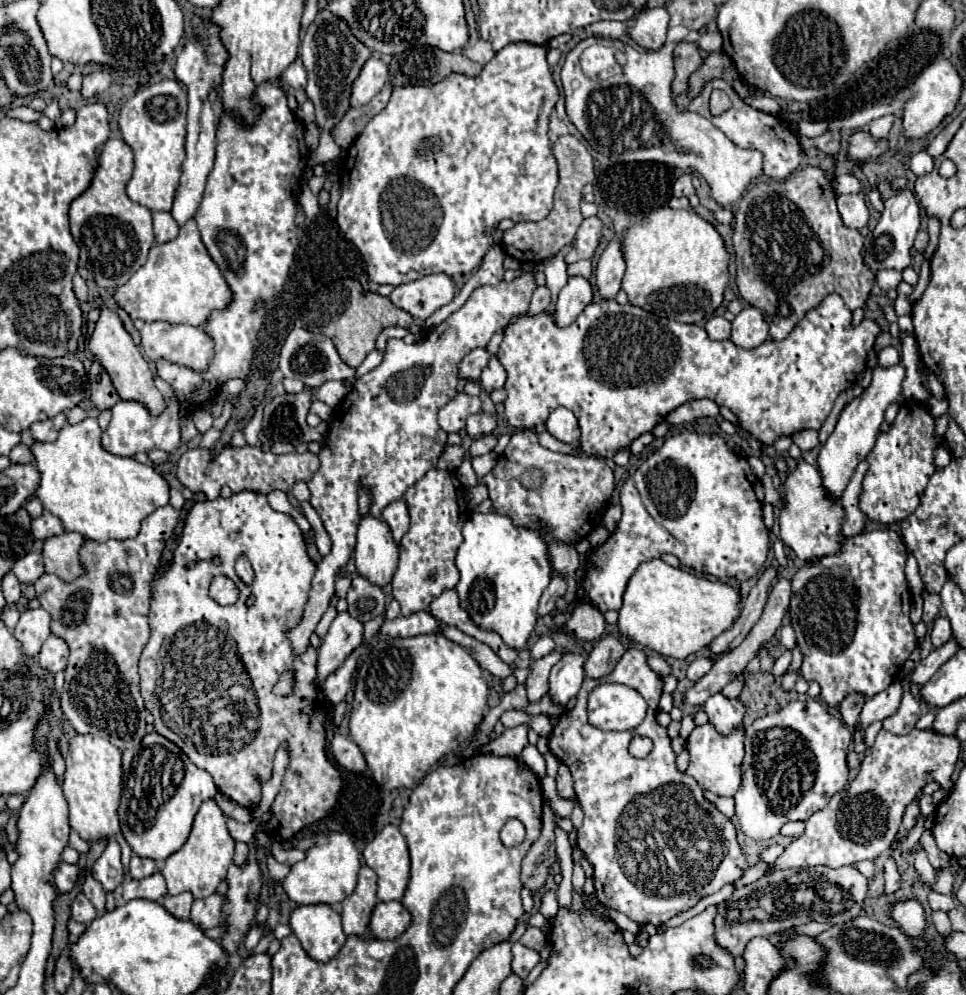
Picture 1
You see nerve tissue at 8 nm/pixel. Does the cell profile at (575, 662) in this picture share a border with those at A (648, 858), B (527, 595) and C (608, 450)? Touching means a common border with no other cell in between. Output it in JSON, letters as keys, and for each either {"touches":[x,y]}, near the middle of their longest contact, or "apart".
{"A":{"touches":[580,687]},"B":"apart","C":"apart"}

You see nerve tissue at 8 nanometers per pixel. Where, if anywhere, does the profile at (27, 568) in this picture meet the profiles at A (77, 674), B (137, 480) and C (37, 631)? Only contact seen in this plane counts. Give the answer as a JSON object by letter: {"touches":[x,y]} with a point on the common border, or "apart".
{"A":{"touches":[38,577]},"B":"apart","C":"apart"}

